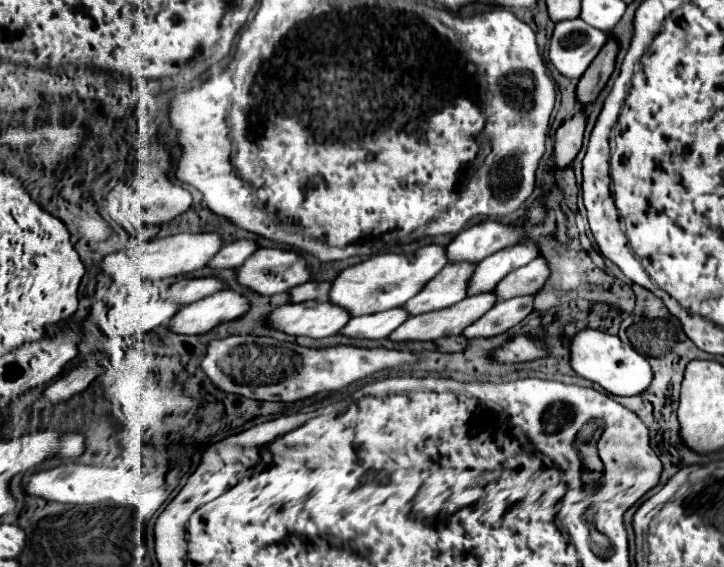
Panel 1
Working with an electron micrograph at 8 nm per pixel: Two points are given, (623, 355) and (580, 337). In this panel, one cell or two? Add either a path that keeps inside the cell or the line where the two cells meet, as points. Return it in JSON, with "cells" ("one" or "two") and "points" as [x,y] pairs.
{"cells":"one","points":[[610,342]]}

